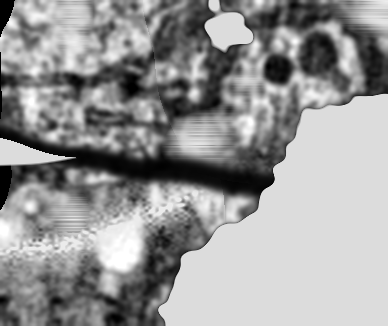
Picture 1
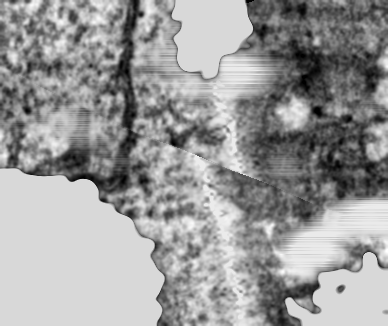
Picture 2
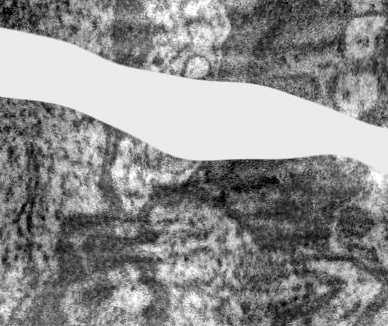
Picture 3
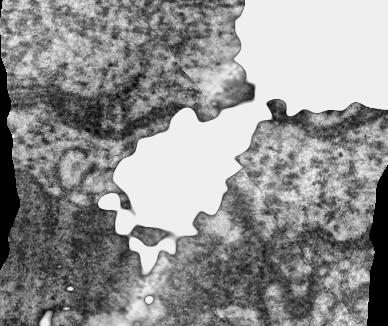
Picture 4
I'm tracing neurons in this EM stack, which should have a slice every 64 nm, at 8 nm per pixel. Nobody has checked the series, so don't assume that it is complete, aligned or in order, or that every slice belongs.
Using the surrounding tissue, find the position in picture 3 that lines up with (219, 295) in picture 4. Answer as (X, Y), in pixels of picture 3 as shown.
(316, 216)

